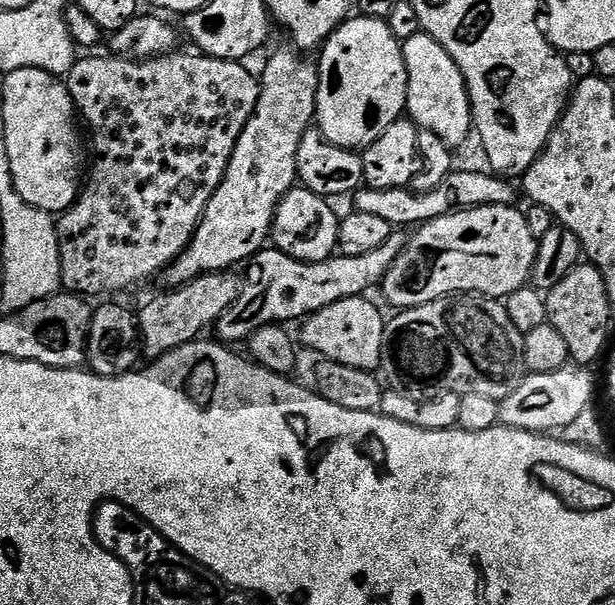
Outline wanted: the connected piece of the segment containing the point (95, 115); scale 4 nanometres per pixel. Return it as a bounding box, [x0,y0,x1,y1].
[56,53,261,297]

